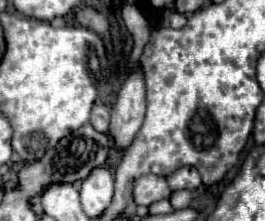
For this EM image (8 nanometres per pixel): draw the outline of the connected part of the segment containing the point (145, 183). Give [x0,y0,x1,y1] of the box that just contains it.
[134,175,170,205]

